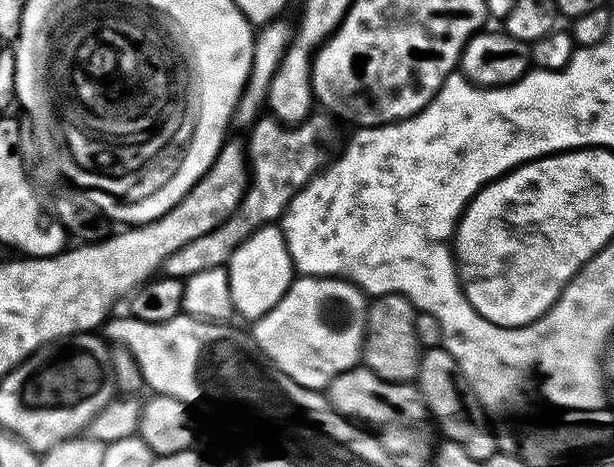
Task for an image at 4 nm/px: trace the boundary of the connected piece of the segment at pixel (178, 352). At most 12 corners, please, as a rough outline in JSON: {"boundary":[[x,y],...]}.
{"boundary":[[204,320],[105,321],[105,339],[134,356],[151,393],[203,417],[194,358]]}

